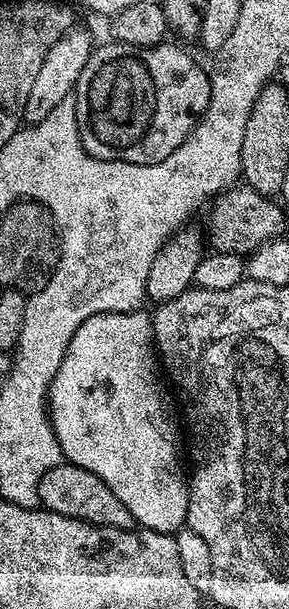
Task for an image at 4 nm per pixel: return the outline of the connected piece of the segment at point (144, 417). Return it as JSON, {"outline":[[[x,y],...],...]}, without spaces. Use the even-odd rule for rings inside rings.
{"outline":[[[143,309],[123,310],[122,312],[106,312],[105,314],[91,314],[74,332],[70,344],[66,348],[66,356],[54,376],[54,380],[48,389],[48,419],[52,422],[54,432],[58,436],[58,444],[62,448],[65,459],[74,466],[86,468],[86,472],[94,472],[94,476],[101,478],[130,508],[130,516],[137,527],[162,532],[163,534],[175,535],[188,521],[188,483],[186,477],[186,466],[180,463],[182,458],[182,430],[178,425],[178,418],[172,415],[172,410],[168,407],[168,398],[164,395],[164,386],[160,383],[162,370],[158,365],[158,351],[156,343],[152,337],[152,320]]]}

